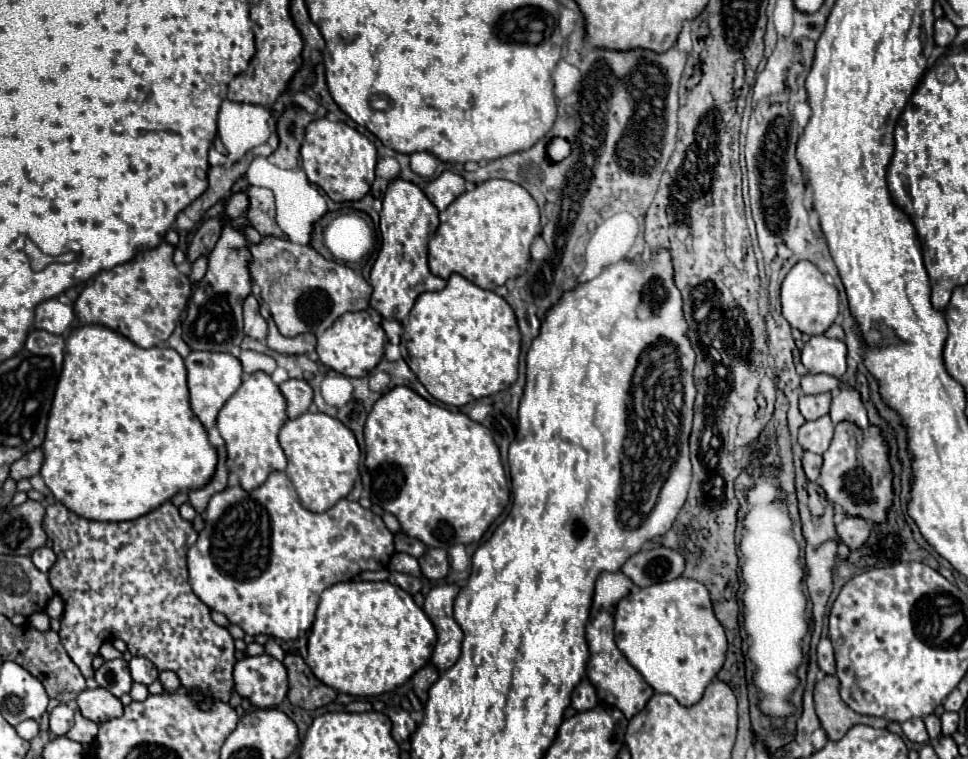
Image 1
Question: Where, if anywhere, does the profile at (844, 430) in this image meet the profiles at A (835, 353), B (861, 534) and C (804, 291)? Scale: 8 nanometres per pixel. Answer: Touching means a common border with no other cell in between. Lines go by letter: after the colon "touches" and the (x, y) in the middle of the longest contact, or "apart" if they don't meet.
A: apart
B: touches (854, 515)
C: apart

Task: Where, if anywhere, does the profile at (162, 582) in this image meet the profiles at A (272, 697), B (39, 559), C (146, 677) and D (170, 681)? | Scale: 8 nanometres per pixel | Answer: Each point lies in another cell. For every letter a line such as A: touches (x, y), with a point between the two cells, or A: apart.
A: touches (232, 675)
B: touches (56, 558)
C: touches (148, 659)
D: touches (174, 673)

